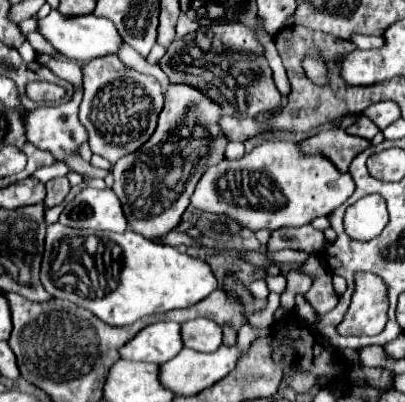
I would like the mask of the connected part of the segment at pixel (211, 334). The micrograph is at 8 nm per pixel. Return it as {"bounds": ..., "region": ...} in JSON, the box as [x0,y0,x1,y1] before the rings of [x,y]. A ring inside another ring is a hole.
{"bounds":[182,319,222,353],"region":[[[194,319],[182,325],[182,337],[186,347],[212,353],[222,345],[222,327],[208,319]]]}

